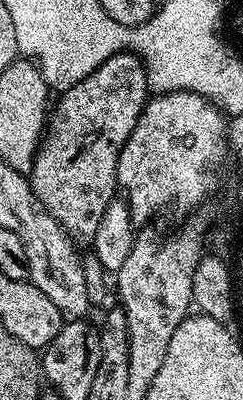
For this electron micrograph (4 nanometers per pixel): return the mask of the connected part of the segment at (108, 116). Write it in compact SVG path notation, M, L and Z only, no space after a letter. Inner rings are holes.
M116 53L111 55L87 79L79 79L79 83L69 86L60 94L61 97L52 106L47 117L47 128L40 140L39 148L33 159L33 168L29 170L29 186L33 194L43 203L43 207L61 224L62 229L78 246L92 246L95 230L103 219L103 211L107 211L107 203L114 200L118 192L117 164L119 155L125 146L125 140L135 131L135 123L139 123L141 113L145 110L147 94L150 87L145 82L145 64L136 53Z

